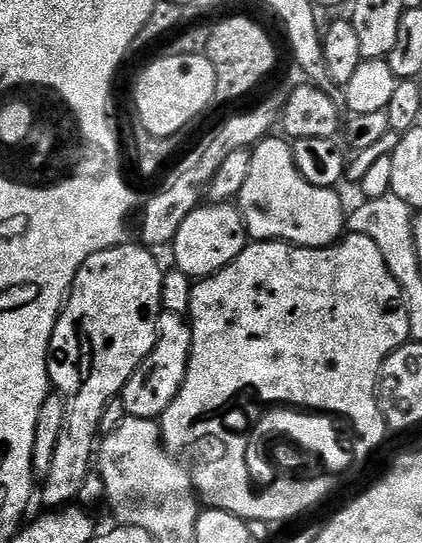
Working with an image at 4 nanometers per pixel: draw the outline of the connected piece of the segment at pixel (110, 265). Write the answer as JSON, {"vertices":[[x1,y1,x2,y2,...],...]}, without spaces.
{"vertices":[[123,243,96,251,88,259,84,259,84,267,76,271,76,279,70,288,70,295,58,314,58,322,52,331,50,340,50,358,48,375,51,386,66,399,66,418,64,431,60,431,60,439,56,442,56,455,52,455,52,467,44,475,40,485,40,497,46,507,66,507,77,502,80,486,92,472,90,460,94,457,94,444,100,438,100,419,104,415,104,407,121,394,123,387,132,379,136,367,149,355,152,347,156,347,158,338,158,316,162,308,162,274,164,265,153,257,151,250,141,243]]}

